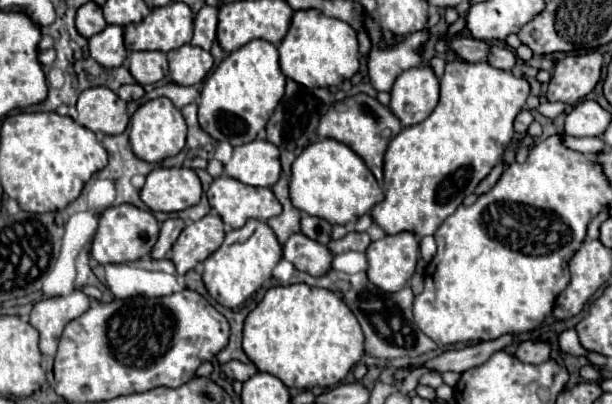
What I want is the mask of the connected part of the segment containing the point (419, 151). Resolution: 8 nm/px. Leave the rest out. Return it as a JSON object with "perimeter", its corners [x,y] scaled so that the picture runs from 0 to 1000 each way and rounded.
{"perimeter":[[[742,149],[729,158],[729,178],[719,198],[719,252],[709,277],[686,307],[660,317],[644,337],[627,381],[627,495],[608,515],[608,545],[631,579],[670,574],[680,584],[709,579],[712,564],[732,540],[755,495],[775,475],[784,446],[797,436],[807,406],[820,391],[827,361],[840,337],[837,302],[856,267],[866,213],[856,193],[843,193],[830,173],[814,173],[797,153],[765,158]]]}

